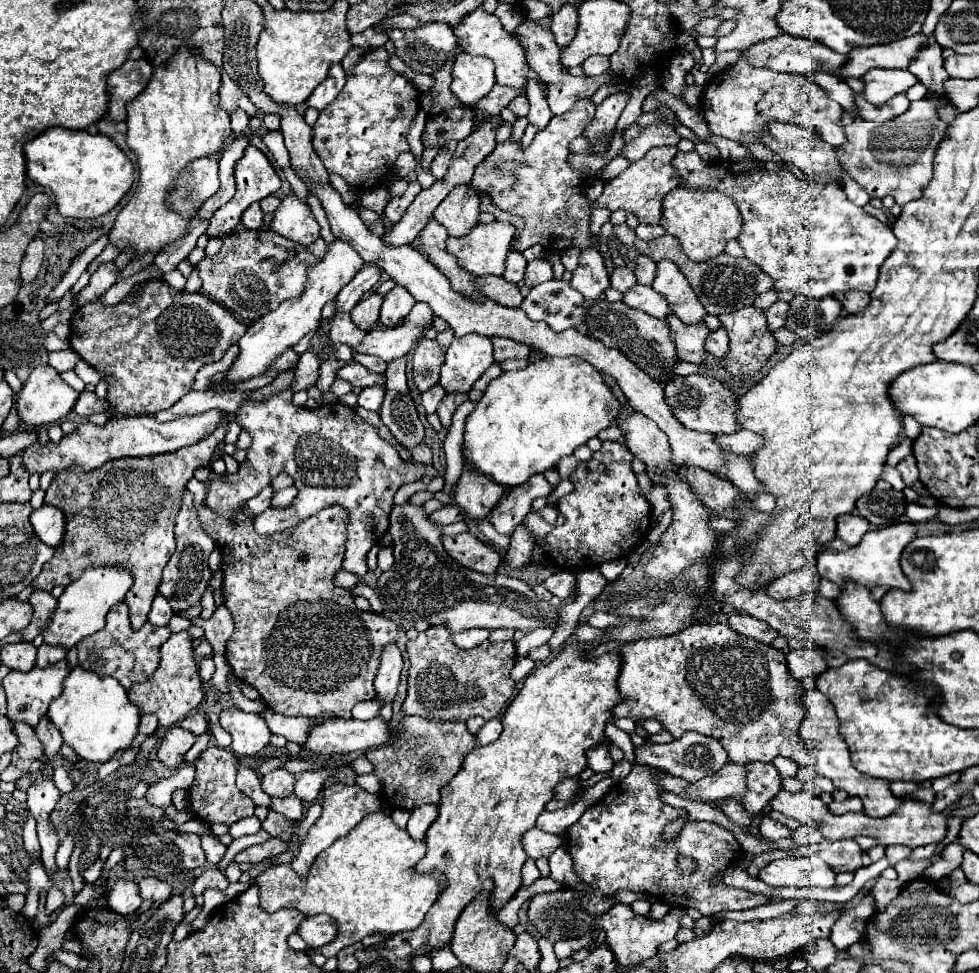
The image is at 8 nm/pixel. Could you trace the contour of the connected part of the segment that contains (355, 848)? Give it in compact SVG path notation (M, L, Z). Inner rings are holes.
M371 813L351 829L345 837L339 837L331 847L317 855L309 869L309 879L303 881L289 863L271 865L255 877L259 887L259 905L267 913L275 913L283 907L295 907L305 915L327 913L337 921L337 939L317 953L335 957L343 947L361 941L367 935L395 935L411 931L421 925L425 913L437 901L447 885L447 877L441 871L417 873L415 865L425 855L425 841L415 841L393 819L383 813Z

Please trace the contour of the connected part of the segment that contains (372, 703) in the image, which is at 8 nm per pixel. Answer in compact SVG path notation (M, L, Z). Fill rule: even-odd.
M377 697L367 699L363 703L357 703L355 705L355 719L371 719L371 717L377 717L379 711L381 711L381 707L383 707L383 703Z

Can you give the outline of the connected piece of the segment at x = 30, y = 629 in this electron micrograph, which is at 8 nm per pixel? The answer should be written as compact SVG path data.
M35 589L29 601L31 601L31 605L33 605L31 623L29 623L23 631L17 631L17 633L9 635L7 639L3 639L1 645L19 643L19 641L33 641L37 635L43 633L43 627L49 625L51 615L53 615L53 611L55 611L55 607L57 607L57 599L55 599L49 591L39 591L39 589Z

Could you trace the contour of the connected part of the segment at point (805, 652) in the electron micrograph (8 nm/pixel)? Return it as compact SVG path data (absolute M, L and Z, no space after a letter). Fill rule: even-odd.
M805 647L787 653L787 667L797 681L803 681L809 675L821 675L827 669L827 663L815 651Z

